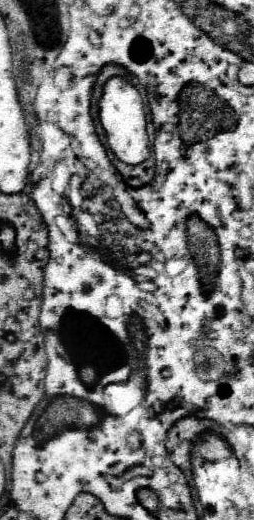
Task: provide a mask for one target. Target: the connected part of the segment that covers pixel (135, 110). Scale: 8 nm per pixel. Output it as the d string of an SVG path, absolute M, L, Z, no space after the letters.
M110 77L104 85L98 105L100 105L100 123L104 127L106 141L108 141L108 147L112 149L112 153L128 165L138 165L138 163L146 161L150 155L150 139L146 133L144 101L142 101L138 89L126 77Z

